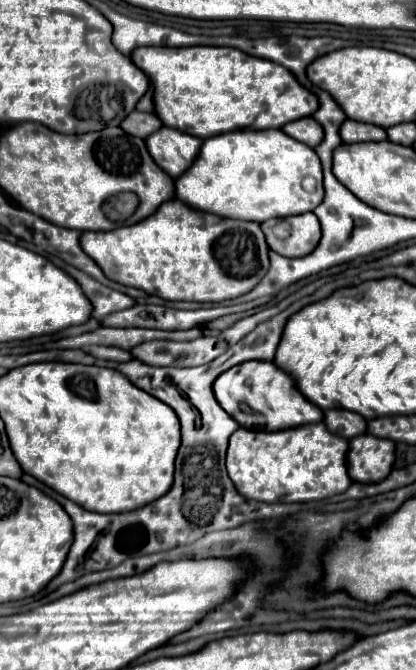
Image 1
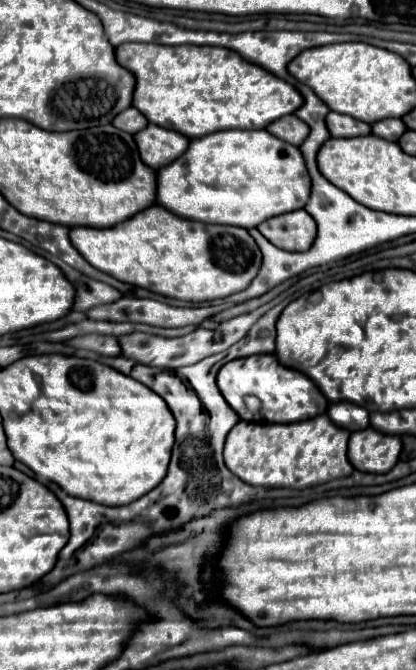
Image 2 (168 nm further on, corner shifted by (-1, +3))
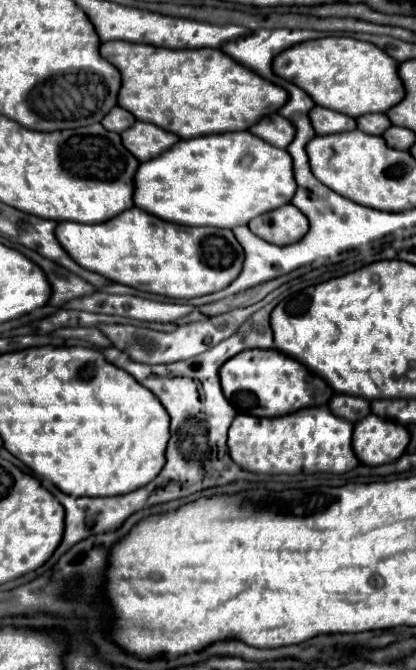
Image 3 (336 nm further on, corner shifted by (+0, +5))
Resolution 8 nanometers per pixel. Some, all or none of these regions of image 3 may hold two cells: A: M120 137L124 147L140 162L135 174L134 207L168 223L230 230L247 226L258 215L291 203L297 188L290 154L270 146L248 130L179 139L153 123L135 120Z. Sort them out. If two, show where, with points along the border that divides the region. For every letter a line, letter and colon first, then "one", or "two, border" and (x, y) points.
A: two, border (179, 141), (155, 157), (140, 162)

